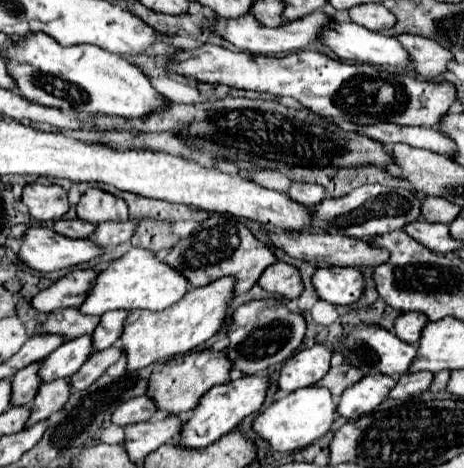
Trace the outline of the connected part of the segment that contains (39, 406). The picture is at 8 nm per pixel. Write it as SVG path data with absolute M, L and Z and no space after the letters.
M55 379L51 383L43 383L33 399L33 407L31 407L31 415L25 423L25 429L39 423L39 421L45 421L51 417L51 413L59 411L67 399L71 395L71 387L67 381L63 379Z

